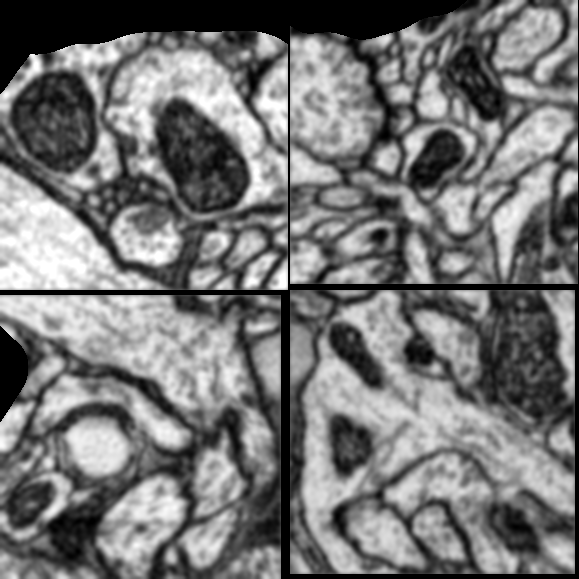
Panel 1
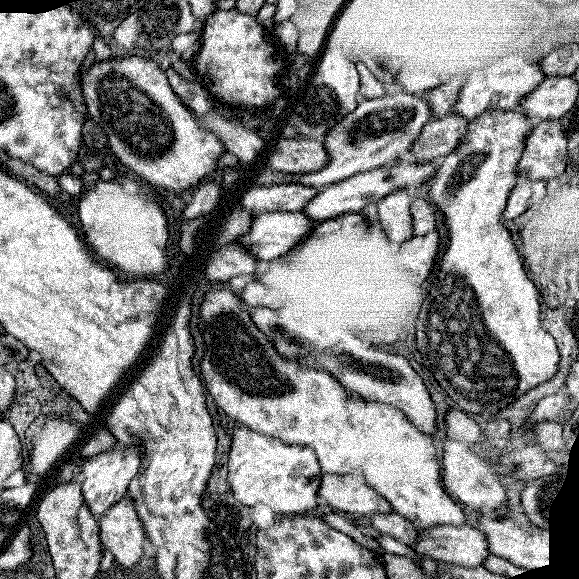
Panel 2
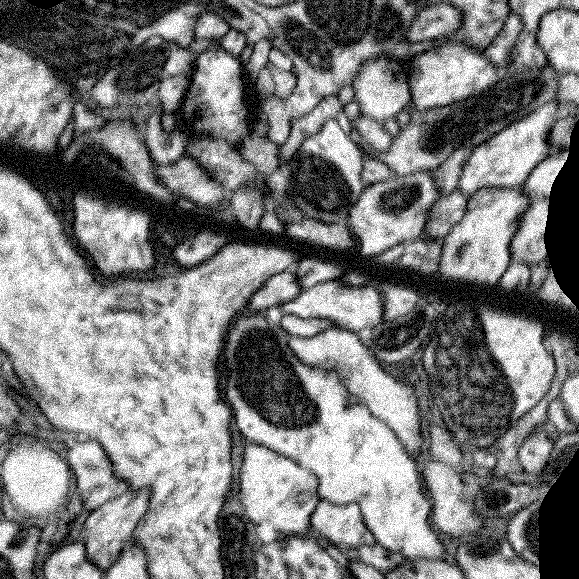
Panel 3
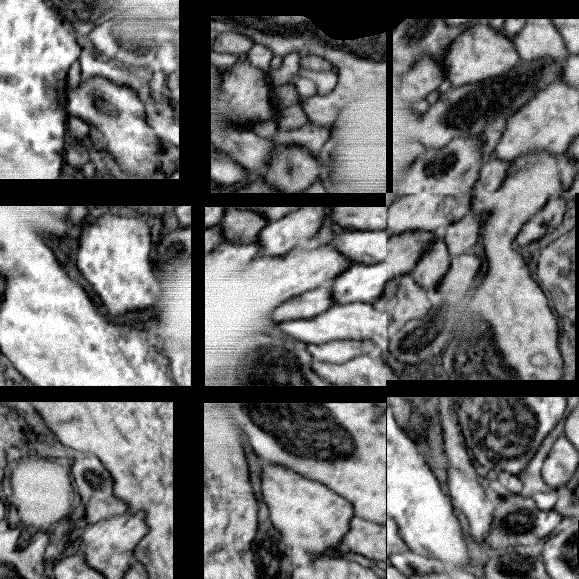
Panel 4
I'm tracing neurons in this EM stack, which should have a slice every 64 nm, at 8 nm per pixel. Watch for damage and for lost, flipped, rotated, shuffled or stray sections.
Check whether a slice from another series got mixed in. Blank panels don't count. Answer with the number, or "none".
none

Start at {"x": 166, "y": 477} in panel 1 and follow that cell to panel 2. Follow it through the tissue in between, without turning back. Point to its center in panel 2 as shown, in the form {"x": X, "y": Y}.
{"x": 73, "y": 535}

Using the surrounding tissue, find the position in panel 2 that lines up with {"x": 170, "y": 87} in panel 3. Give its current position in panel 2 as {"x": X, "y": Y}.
{"x": 181, "y": 43}

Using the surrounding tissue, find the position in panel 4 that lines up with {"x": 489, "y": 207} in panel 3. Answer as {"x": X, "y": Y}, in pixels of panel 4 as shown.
{"x": 525, "y": 178}

